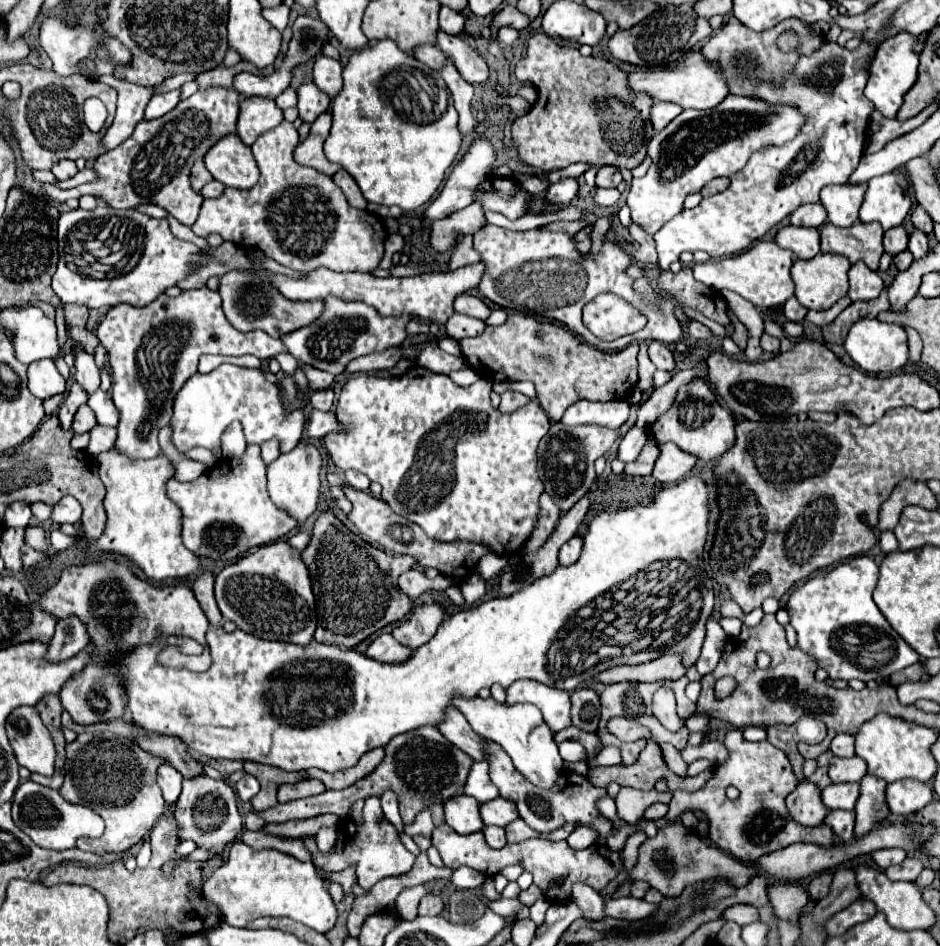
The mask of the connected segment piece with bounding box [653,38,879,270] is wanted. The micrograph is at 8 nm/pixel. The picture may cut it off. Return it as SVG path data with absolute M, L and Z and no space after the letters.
M861 40L859 48L847 50L839 46L837 42L823 42L811 56L801 56L793 68L793 72L783 74L781 84L775 82L761 82L753 96L755 100L769 102L771 106L791 106L797 108L805 122L799 130L799 134L789 140L783 146L763 146L761 150L753 152L749 162L745 164L743 170L735 172L729 176L729 188L707 196L701 200L701 204L693 210L683 210L675 218L671 218L653 238L657 240L657 254L659 254L659 266L663 270L669 268L673 260L679 258L681 252L697 252L703 250L713 258L721 256L733 256L751 246L757 238L763 238L775 224L779 224L787 214L791 214L795 208L801 204L809 202L819 202L819 192L827 184L845 184L853 170L857 168L863 150L867 146L869 138L869 122L871 122L871 112L875 110L873 102L863 94L863 88L867 84L869 72L867 64L875 56L879 42L873 40Z

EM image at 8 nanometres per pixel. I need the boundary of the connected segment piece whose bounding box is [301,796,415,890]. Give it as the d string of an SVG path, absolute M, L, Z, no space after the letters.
M377 796L367 798L361 818L363 818L363 822L357 822L357 824L353 821L348 821L348 818L344 824L345 818L341 820L339 826L342 827L337 829L336 843L333 850L331 850L331 854L321 854L319 852L313 834L301 836L305 848L313 854L315 868L329 874L329 872L339 872L339 870L345 870L349 866L355 866L357 882L359 882L361 888L367 888L367 890L373 888L379 880L383 880L387 876L407 874L415 864L415 856L399 840L399 834L395 834L395 828L385 818L385 814L381 810L381 802L379 802Z

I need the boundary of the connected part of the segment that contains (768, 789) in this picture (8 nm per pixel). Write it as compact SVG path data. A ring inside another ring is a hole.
M741 728L727 732L725 748L729 750L729 758L715 768L713 776L705 782L703 788L695 792L687 790L673 792L667 820L679 816L689 808L699 808L701 812L705 812L709 820L711 840L723 852L731 854L741 862L755 862L765 854L771 854L797 842L819 842L821 846L831 846L831 842L835 842L833 830L827 824L809 828L791 818L785 806L785 798L797 788L797 776L783 750L775 748L767 740L763 742L745 740ZM727 786L739 788L741 796L737 800L729 800L725 796Z

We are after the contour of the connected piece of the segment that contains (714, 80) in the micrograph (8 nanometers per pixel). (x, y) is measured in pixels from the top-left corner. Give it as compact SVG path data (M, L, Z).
M699 42L693 50L687 52L687 58L678 65L668 65L661 67L657 71L639 71L629 74L629 86L637 92L647 92L651 98L661 100L661 102L675 102L683 108L693 108L693 110L707 110L715 108L725 100L729 94L729 84L721 76L721 68L717 62L707 62L700 52L703 43Z

